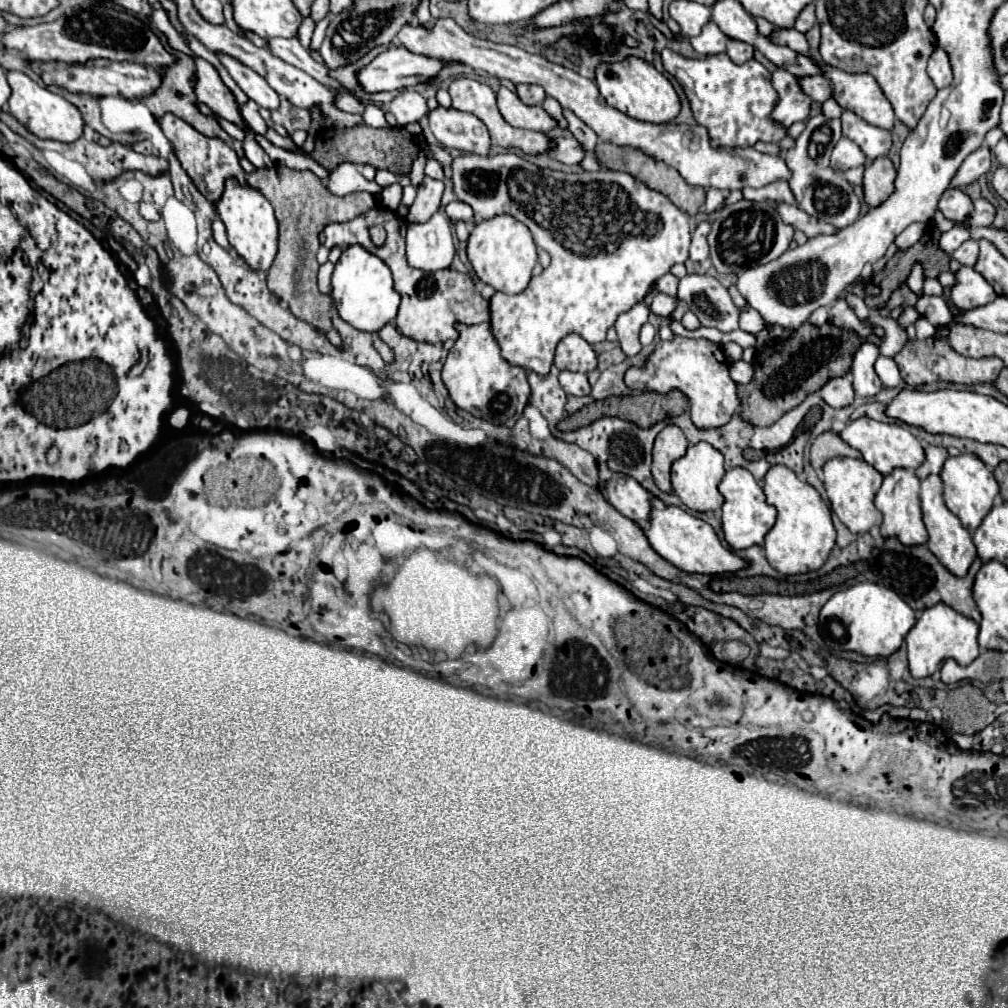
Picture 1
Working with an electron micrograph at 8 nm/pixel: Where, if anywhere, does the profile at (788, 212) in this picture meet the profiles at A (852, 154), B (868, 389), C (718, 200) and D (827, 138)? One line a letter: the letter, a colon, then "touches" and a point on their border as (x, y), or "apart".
A: apart
B: apart
C: apart
D: touches (816, 217)

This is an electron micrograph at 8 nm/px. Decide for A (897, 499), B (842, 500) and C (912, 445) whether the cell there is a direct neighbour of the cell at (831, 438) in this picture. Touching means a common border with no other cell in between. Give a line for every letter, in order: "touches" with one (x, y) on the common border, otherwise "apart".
A: apart
B: touches (840, 455)
C: touches (850, 445)

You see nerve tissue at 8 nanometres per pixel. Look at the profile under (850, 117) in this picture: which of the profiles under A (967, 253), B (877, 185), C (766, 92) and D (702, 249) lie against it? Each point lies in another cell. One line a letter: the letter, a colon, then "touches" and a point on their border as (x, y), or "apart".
A: apart
B: touches (878, 157)
C: apart
D: apart

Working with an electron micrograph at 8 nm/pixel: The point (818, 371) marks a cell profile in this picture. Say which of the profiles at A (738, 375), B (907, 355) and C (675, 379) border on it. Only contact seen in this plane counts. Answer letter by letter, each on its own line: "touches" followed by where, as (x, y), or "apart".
A: touches (752, 376)
B: apart
C: touches (738, 398)

